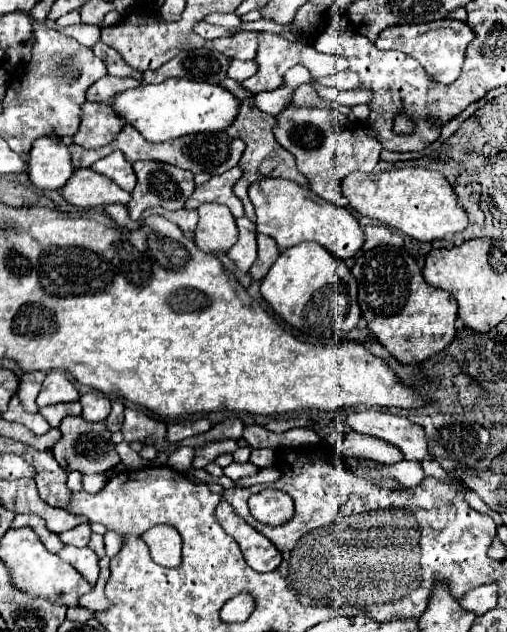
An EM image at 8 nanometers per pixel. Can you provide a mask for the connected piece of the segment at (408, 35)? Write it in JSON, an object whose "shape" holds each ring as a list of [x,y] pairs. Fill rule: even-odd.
{"shape":[[[446,18],[446,20],[436,20],[420,26],[388,28],[380,34],[380,38],[376,40],[376,46],[380,50],[402,50],[404,54],[410,54],[412,58],[416,58],[422,64],[422,68],[428,72],[428,76],[432,76],[442,84],[452,84],[460,76],[464,52],[472,40],[474,40],[474,32],[468,28],[466,22]]]}

